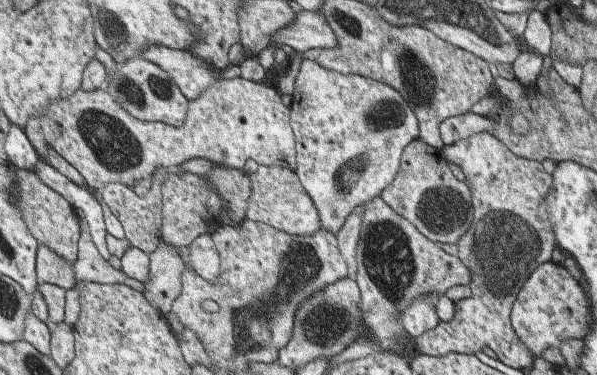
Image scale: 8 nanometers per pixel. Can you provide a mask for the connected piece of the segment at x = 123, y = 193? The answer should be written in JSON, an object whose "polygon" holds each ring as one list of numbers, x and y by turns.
{"polygon":[[161,167,153,173,150,179,151,190,145,197,137,195,137,193,133,191,133,188,121,183,109,184,107,188,99,193,104,201,112,207,115,215,121,218,127,230,128,239,135,247,139,247,139,249,143,249,143,251,151,255,157,252,157,249,161,246,161,242,164,241,165,216,162,187,165,181,165,175,168,175,168,173,170,173,170,170,165,167]]}

